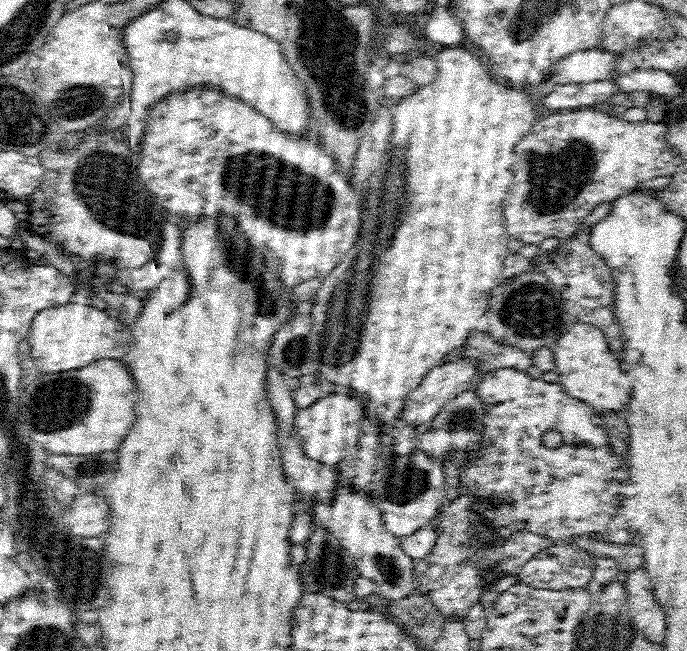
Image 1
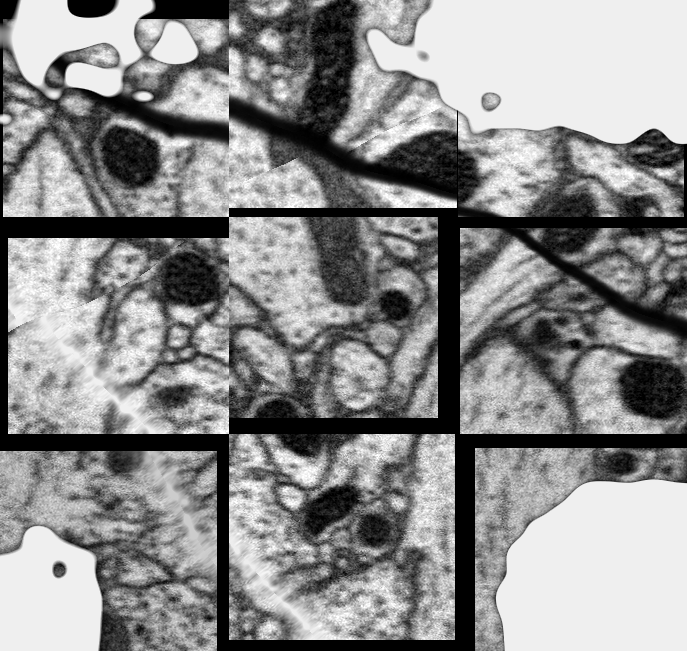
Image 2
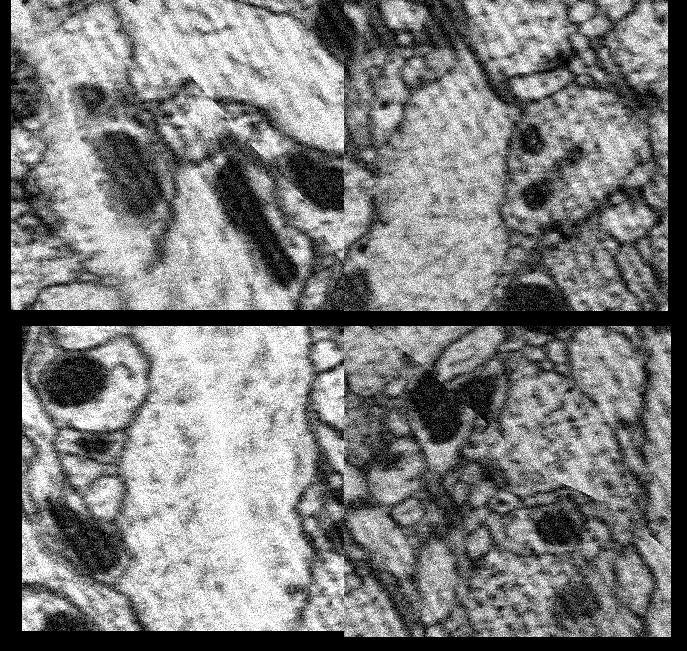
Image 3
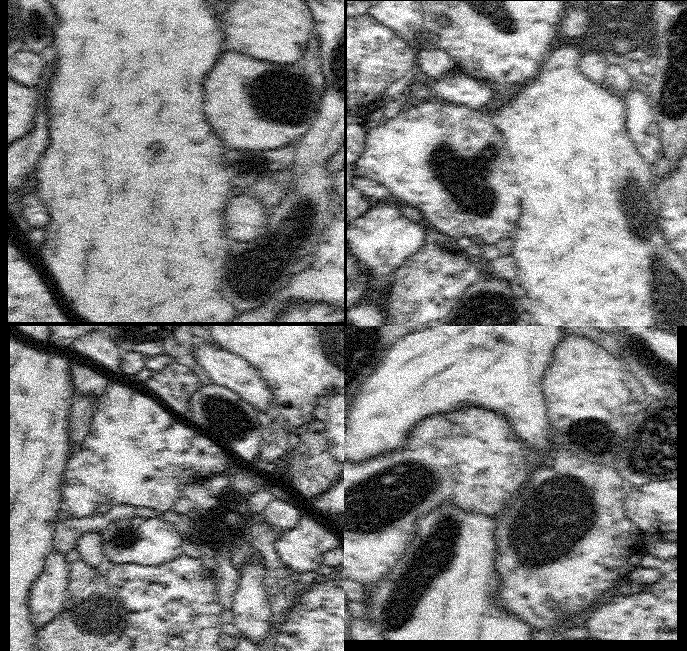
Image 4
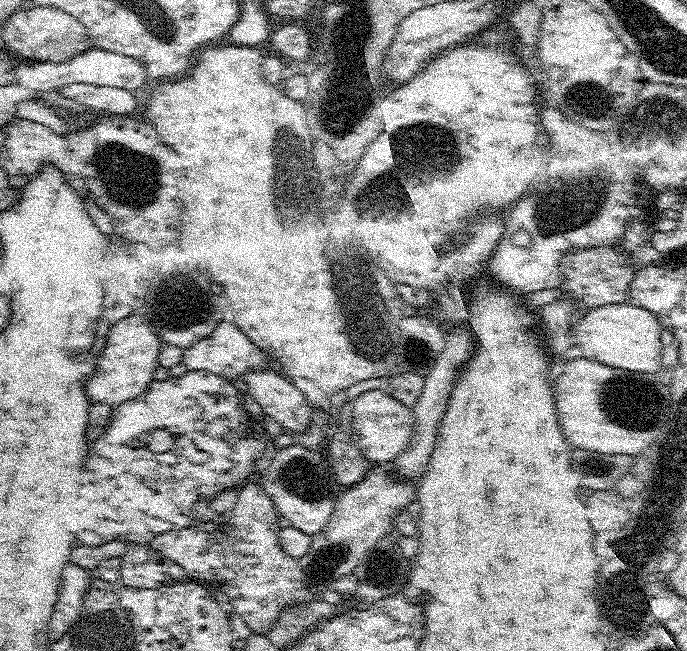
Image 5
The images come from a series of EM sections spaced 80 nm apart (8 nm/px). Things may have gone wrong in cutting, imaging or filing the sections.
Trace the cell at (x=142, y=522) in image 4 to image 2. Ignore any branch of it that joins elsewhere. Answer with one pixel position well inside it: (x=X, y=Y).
(x=135, y=571)

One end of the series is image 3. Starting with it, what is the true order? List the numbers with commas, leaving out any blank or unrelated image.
3, 4, 1, 5, 2

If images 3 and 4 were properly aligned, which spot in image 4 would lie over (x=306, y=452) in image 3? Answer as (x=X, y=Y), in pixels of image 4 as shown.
(x=40, y=168)

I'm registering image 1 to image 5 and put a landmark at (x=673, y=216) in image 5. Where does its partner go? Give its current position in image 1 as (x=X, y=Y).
(x=14, y=217)

